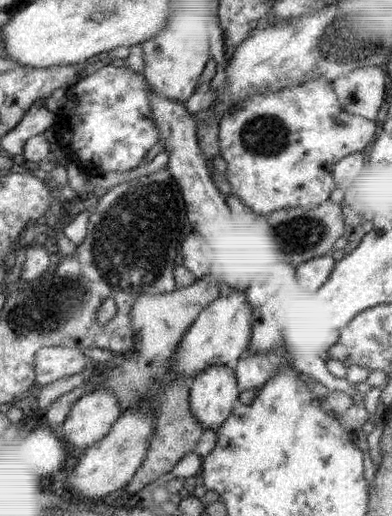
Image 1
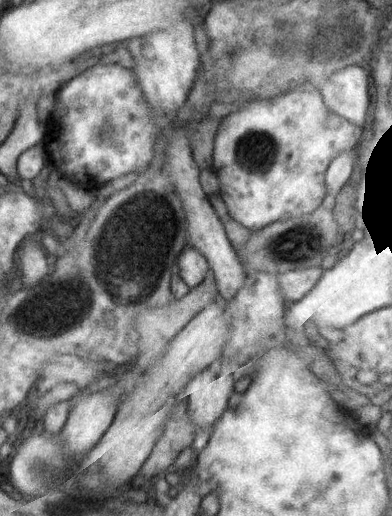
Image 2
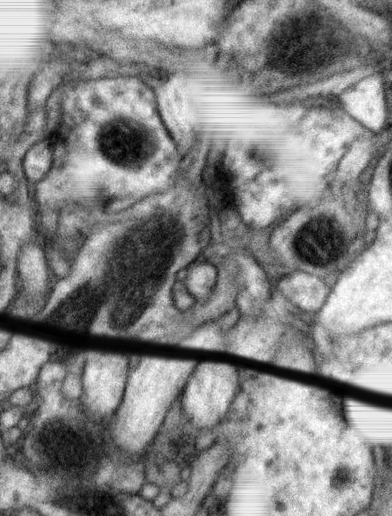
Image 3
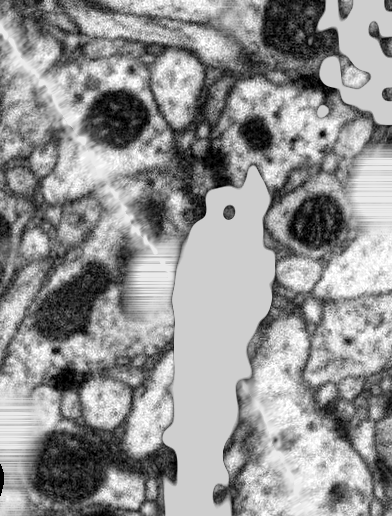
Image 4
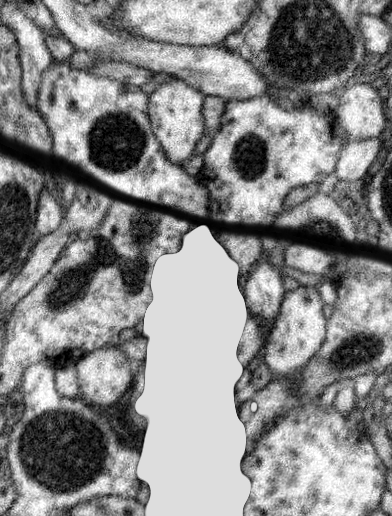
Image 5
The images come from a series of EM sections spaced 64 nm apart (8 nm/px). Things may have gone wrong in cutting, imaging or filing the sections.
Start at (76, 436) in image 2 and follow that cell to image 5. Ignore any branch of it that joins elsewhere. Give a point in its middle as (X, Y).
(102, 377)

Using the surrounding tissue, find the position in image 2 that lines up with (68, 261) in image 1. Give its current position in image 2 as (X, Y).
(68, 270)

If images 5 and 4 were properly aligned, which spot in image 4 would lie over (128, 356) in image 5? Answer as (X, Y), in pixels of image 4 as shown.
(131, 382)

